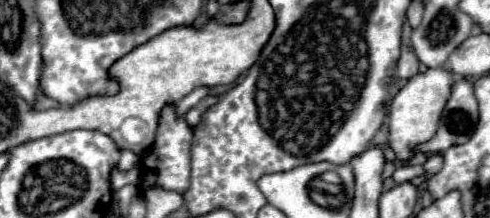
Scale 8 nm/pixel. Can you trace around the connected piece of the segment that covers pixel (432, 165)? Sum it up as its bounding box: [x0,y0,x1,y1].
[410,154,442,184]

